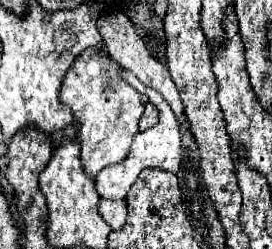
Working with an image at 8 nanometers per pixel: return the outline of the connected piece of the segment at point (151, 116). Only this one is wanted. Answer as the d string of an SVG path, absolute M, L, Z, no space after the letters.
M147 102L145 104L145 114L141 116L141 122L139 122L139 130L143 132L143 130L149 130L151 126L155 126L159 122L159 116L157 114L159 114L157 108L151 106L151 102Z

